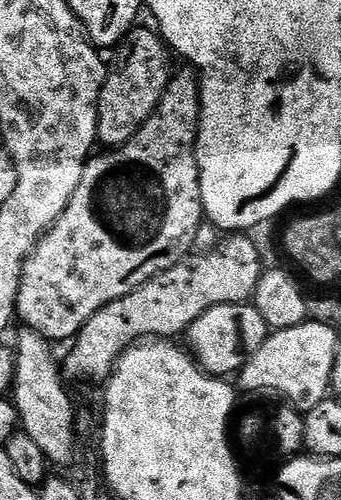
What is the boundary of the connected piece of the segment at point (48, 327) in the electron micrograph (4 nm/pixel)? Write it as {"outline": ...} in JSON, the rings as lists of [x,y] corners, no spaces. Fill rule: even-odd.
{"outline":[[[185,67],[181,74],[170,76],[169,86],[163,95],[163,99],[157,104],[157,110],[143,123],[143,127],[125,145],[118,145],[108,151],[98,152],[90,156],[89,162],[85,165],[83,179],[79,179],[79,187],[75,187],[75,195],[71,203],[59,215],[57,222],[51,226],[43,236],[37,240],[37,245],[29,253],[29,258],[23,263],[21,282],[19,283],[19,299],[17,300],[16,320],[26,329],[43,335],[50,343],[57,341],[72,342],[80,329],[85,326],[87,319],[95,315],[107,303],[115,303],[115,299],[123,299],[131,291],[135,291],[147,279],[167,271],[172,265],[178,265],[181,260],[190,252],[193,240],[201,229],[203,222],[203,210],[201,207],[201,180],[199,179],[199,167],[197,166],[197,127],[201,124],[201,91],[199,78],[192,68]]]}

